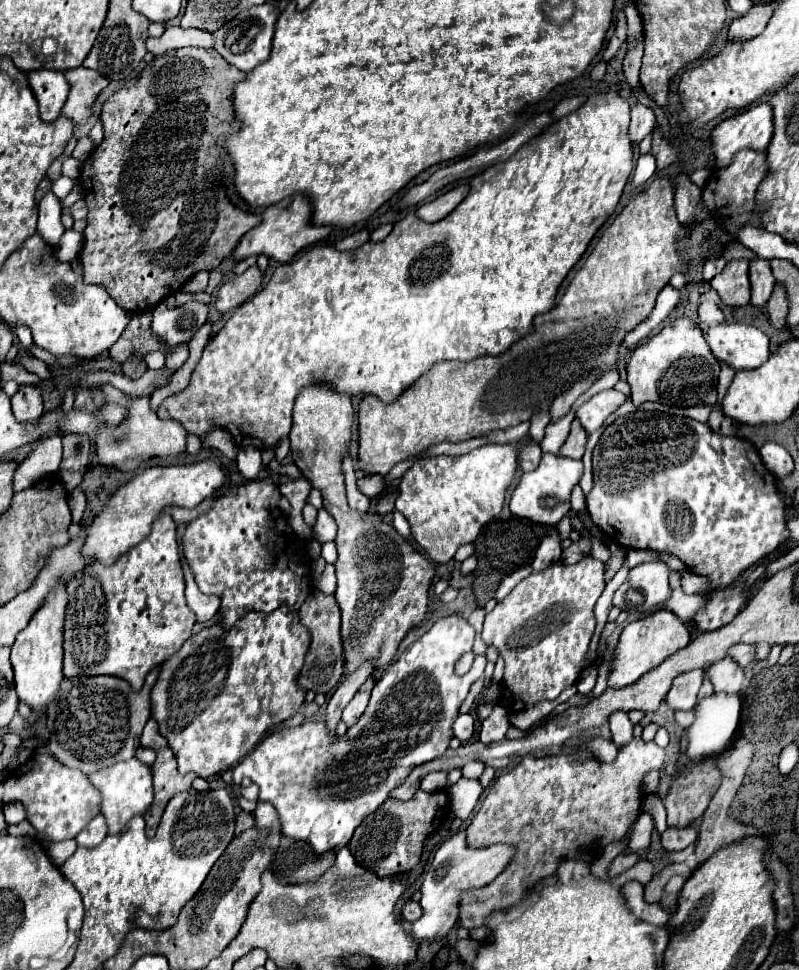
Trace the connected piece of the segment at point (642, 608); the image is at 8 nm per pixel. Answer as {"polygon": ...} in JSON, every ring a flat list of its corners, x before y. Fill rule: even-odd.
{"polygon":[[660,560,634,566,624,584,614,592,612,604,628,614,650,614,664,606,670,596,670,568]]}

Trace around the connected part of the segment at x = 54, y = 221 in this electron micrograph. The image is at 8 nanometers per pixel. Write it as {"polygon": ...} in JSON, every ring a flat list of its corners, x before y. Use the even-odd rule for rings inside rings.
{"polygon":[[48,190,38,208,38,232,50,246,56,246,60,236,64,234,60,212,62,212,62,206,58,198,52,194,52,190]]}

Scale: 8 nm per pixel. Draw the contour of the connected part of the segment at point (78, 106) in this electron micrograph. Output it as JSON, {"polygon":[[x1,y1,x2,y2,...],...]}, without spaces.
{"polygon":[[84,66,66,70,64,76,70,84,70,96,62,108,62,116,72,120,74,126,82,126,92,116,92,106,100,92,108,86,108,80,98,72,86,70]]}

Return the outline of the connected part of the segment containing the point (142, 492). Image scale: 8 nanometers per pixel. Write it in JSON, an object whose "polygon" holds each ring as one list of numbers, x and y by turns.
{"polygon":[[204,460,190,466,166,466,166,468,146,468,128,484,120,486,110,498,106,500,104,508,94,518,92,526,86,532,86,542,82,546,82,556,88,556,92,562,100,562,104,566,114,564,128,548,142,542,150,530,152,522,158,514,168,506,180,508,196,508,204,498,214,496,224,484,222,468,212,462]]}

